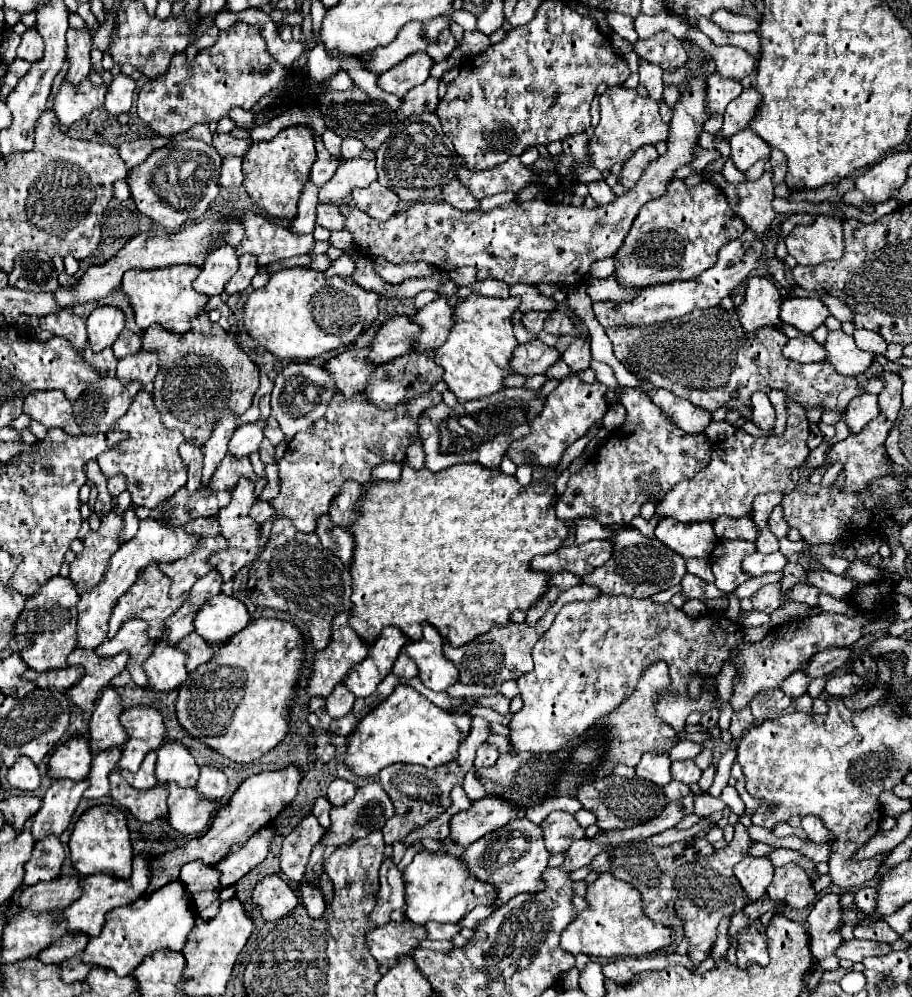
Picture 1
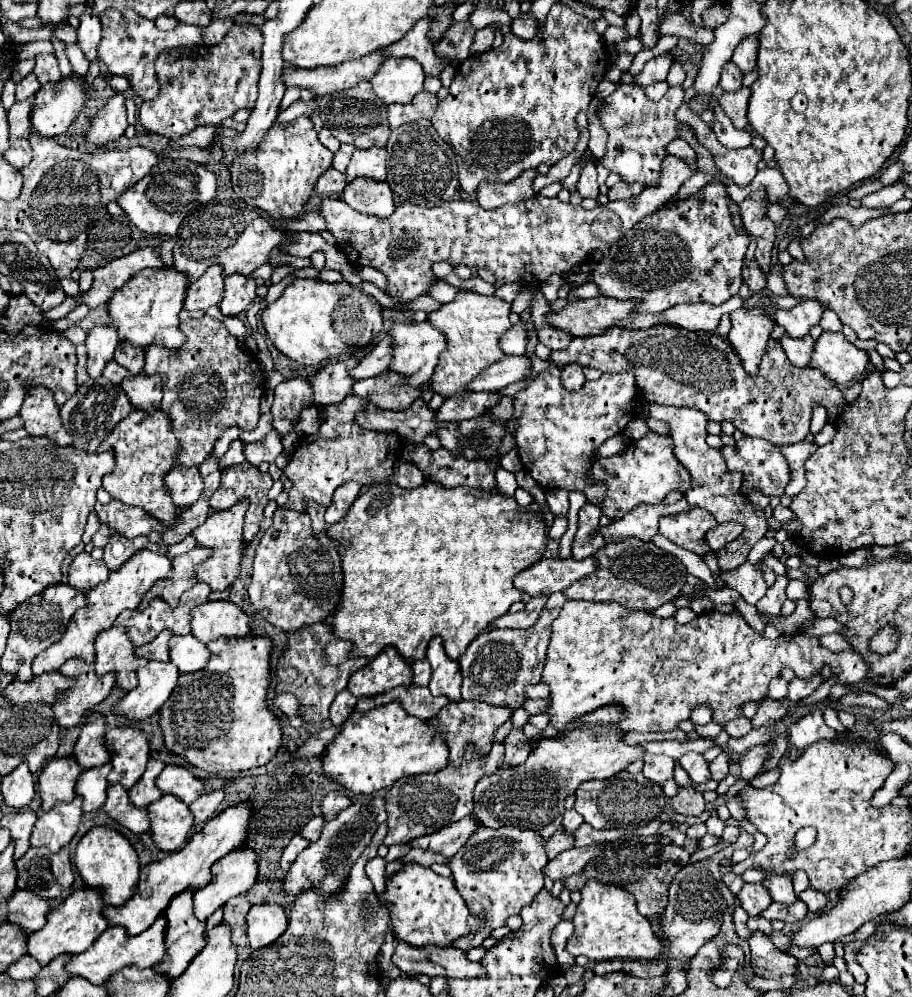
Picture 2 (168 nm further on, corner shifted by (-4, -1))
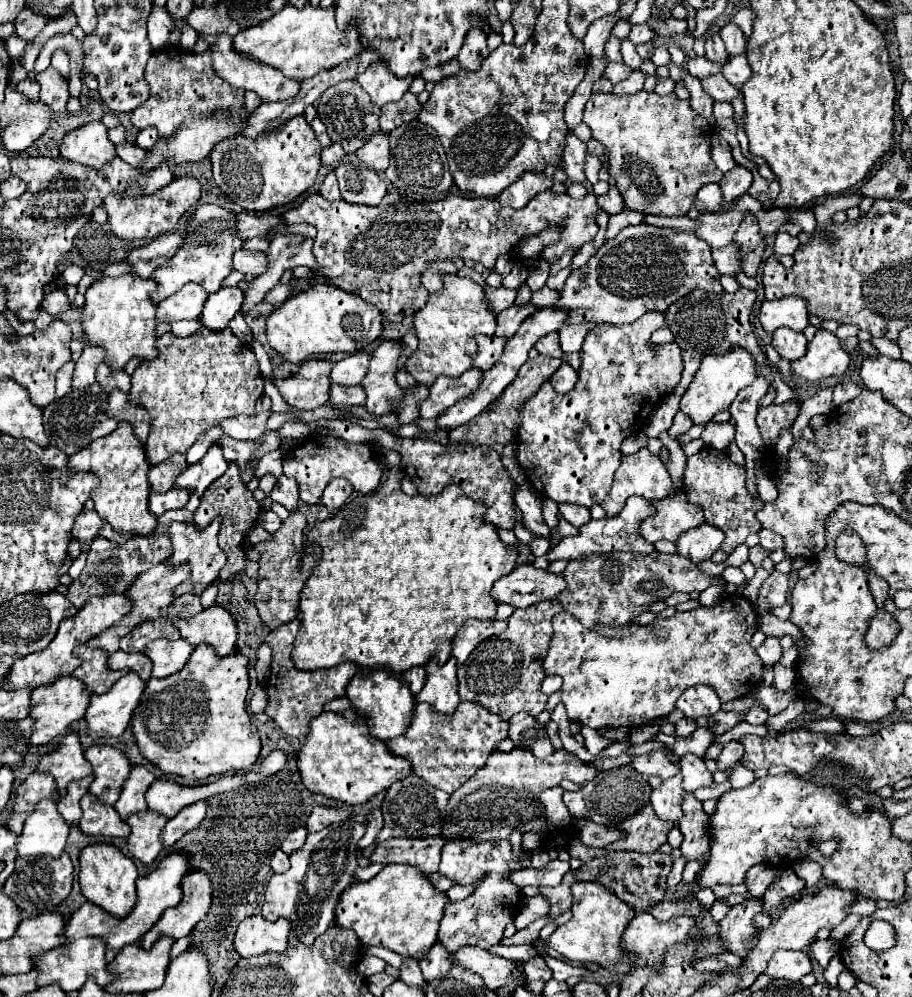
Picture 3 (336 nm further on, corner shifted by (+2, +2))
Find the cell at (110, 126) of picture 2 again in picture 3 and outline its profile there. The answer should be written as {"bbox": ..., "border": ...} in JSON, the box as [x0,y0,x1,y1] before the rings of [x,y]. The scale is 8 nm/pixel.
{"bbox":[60,121,116,169],"border":[[[90,121],[64,137],[60,155],[64,159],[100,169],[104,163],[116,157],[114,149],[116,145],[108,139],[108,127],[102,121]]]}

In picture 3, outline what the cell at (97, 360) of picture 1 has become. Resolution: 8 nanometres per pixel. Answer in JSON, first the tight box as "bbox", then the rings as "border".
{"bbox":[96,363,130,393],"border":[[[104,363],[98,365],[96,381],[102,385],[102,389],[106,393],[110,393],[112,389],[122,389],[122,391],[130,389],[130,375],[124,373],[124,371],[114,371],[114,369],[106,367]]]}

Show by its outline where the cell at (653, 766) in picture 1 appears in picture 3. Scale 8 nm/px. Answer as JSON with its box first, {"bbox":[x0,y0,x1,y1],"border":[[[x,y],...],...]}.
{"bbox":[632,751,678,779],"border":[[[652,751],[646,755],[634,757],[632,767],[642,775],[658,775],[662,779],[668,779],[678,773],[678,767],[674,767],[660,751]]]}

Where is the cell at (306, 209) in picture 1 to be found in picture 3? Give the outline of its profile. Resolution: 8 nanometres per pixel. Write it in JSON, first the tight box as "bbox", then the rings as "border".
{"bbox":[242,233,318,313],"border":[[[292,233],[274,235],[266,251],[268,269],[264,275],[254,277],[254,281],[250,283],[250,289],[246,291],[246,297],[244,297],[242,313],[248,313],[256,303],[260,303],[264,295],[280,281],[286,269],[292,269],[298,265],[308,265],[316,269],[318,261],[314,261],[312,245],[314,245],[314,239],[304,235],[292,235]]]}

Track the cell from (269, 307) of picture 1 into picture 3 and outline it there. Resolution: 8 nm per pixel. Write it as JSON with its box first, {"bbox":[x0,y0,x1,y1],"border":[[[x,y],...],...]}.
{"bbox":[266,283,382,363],"border":[[[314,283],[310,289],[288,297],[266,319],[266,335],[272,349],[286,361],[300,363],[312,355],[322,353],[350,353],[362,351],[368,343],[382,335],[382,313],[374,305],[362,301],[354,293],[346,293],[336,285]]]}

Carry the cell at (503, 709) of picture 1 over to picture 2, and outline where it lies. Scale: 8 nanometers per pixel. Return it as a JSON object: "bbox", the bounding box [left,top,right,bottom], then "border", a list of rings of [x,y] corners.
{"bbox":[428,700,510,766],"border":[[[460,700],[456,704],[446,704],[436,718],[432,718],[428,724],[444,738],[448,744],[448,760],[452,766],[460,766],[462,762],[478,760],[486,756],[494,742],[494,732],[510,718],[508,708],[494,708],[490,704],[484,704],[480,700]]]}

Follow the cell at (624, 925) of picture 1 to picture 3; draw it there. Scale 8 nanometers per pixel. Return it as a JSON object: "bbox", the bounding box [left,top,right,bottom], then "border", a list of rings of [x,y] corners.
{"bbox":[544,881,634,975],"border":[[[582,881],[574,883],[572,895],[574,895],[572,919],[566,921],[564,925],[560,925],[544,941],[545,947],[552,947],[552,949],[560,951],[568,961],[574,961],[574,963],[592,961],[618,975],[630,973],[628,965],[624,963],[628,953],[620,947],[620,941],[622,941],[622,933],[626,931],[626,925],[630,925],[630,921],[634,919],[634,909],[630,905],[626,905],[624,901],[620,901],[618,897],[614,897],[614,893],[610,893],[610,889],[606,889],[604,885],[598,885],[598,883],[582,883]]]}

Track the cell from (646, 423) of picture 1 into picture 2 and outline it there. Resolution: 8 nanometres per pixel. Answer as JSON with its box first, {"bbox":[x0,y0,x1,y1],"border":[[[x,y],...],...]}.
{"bbox":[592,432,690,520],"border":[[[650,432],[642,440],[634,442],[620,454],[612,458],[598,458],[592,466],[592,474],[598,476],[598,480],[606,482],[610,492],[604,504],[600,504],[602,512],[612,518],[620,520],[624,514],[628,514],[638,504],[658,504],[664,500],[664,496],[672,490],[686,492],[690,488],[690,476],[680,468],[674,452],[672,452],[672,438],[658,436]]]}

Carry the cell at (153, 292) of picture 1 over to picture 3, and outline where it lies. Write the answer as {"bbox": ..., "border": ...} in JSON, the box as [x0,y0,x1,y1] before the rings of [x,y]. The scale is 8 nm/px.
{"bbox":[82,273,158,369],"border":[[[126,273],[120,277],[102,277],[88,287],[82,327],[90,343],[102,345],[106,349],[104,361],[112,369],[124,369],[124,365],[132,357],[154,359],[158,355],[154,321],[156,303],[150,297],[156,287],[156,281],[142,279],[134,273]]]}

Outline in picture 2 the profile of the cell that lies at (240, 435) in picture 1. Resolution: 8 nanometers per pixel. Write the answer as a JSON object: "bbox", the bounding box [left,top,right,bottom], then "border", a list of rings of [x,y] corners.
{"bbox":[220,440,246,470],"border":[[[232,440],[230,450],[220,458],[220,470],[236,466],[236,464],[242,464],[244,462],[244,446],[246,444],[242,440]]]}

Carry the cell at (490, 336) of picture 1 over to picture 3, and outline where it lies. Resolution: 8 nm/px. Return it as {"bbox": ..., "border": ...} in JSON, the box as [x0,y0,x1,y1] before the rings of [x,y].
{"bbox":[406,275,496,387],"border":[[[444,275],[444,291],[428,297],[426,305],[416,313],[414,327],[418,335],[418,349],[408,357],[406,371],[416,379],[418,385],[430,387],[436,377],[460,377],[474,363],[474,353],[478,353],[476,335],[494,335],[496,313],[486,301],[484,289],[472,279],[458,275]]]}

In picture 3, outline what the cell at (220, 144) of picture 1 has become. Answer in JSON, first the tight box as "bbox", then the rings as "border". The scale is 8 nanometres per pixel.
{"bbox":[116,143,150,167],"border":[[[122,143],[116,147],[116,151],[118,151],[118,157],[122,157],[132,167],[138,167],[138,161],[142,161],[142,157],[146,157],[146,153],[150,153],[148,149],[140,149],[132,143]]]}

